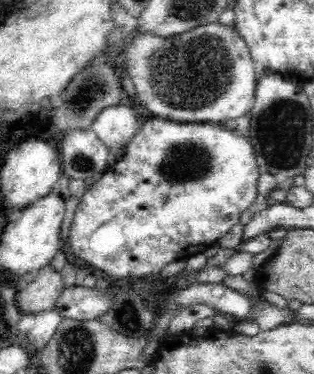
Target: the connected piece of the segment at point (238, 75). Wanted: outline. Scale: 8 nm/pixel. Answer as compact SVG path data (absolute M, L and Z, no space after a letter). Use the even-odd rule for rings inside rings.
M214 22L172 38L144 34L128 44L124 58L125 71L138 93L137 104L147 110L148 116L172 122L222 122L244 116L252 105L259 69L251 59L245 42L237 36L232 25L224 26ZM150 74L156 84L146 86Z

